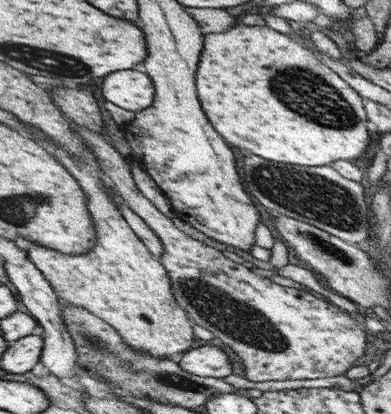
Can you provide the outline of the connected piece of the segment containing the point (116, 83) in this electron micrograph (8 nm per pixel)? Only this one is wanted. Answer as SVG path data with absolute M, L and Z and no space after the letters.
M134 69L107 74L101 89L106 101L135 114L151 106L155 96L152 79Z

